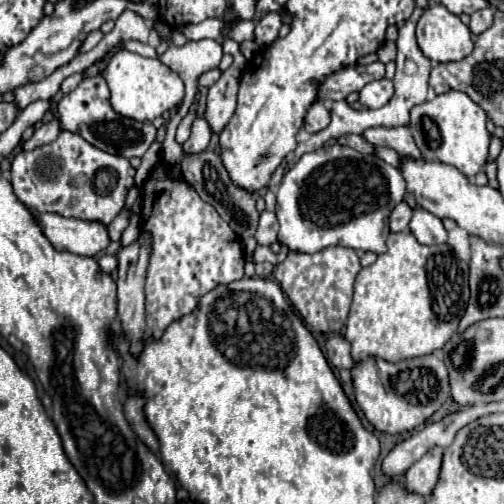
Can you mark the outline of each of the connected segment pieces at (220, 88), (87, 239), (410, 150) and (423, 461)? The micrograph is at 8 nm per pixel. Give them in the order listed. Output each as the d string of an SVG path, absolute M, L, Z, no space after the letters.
M236 52L232 66L228 70L224 70L220 80L214 86L210 86L210 90L208 90L204 118L210 126L210 130L216 134L220 134L226 128L226 124L230 122L230 118L234 116L238 84L240 84L244 66L246 66L244 56L240 52Z
M38 214L38 222L56 248L78 256L100 254L110 244L108 228L100 222L86 222L56 214Z
M398 126L398 128L368 128L364 132L364 138L374 146L388 146L388 148L396 150L398 154L406 156L406 158L414 158L414 160L422 158L420 150L416 148L416 142L412 140L412 134L408 132L406 126Z
M432 448L426 452L404 476L404 486L408 492L420 494L420 496L430 496L440 474L440 464L442 464L442 448Z

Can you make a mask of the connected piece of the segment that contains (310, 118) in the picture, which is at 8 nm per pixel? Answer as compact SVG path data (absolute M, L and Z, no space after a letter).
M314 102L304 116L304 130L314 134L324 130L330 124L330 112L322 102Z

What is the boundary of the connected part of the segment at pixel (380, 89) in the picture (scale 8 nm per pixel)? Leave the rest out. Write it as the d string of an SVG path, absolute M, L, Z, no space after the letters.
M374 80L372 84L366 84L358 92L358 102L366 108L382 108L388 102L388 96L392 96L392 82L390 80Z

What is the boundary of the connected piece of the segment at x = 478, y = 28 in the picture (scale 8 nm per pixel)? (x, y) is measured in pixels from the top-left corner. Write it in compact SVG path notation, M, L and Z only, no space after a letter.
M482 8L482 10L474 12L472 14L472 20L470 20L470 32L474 36L478 36L484 30L488 30L492 26L492 16L494 16L494 10L492 8Z

